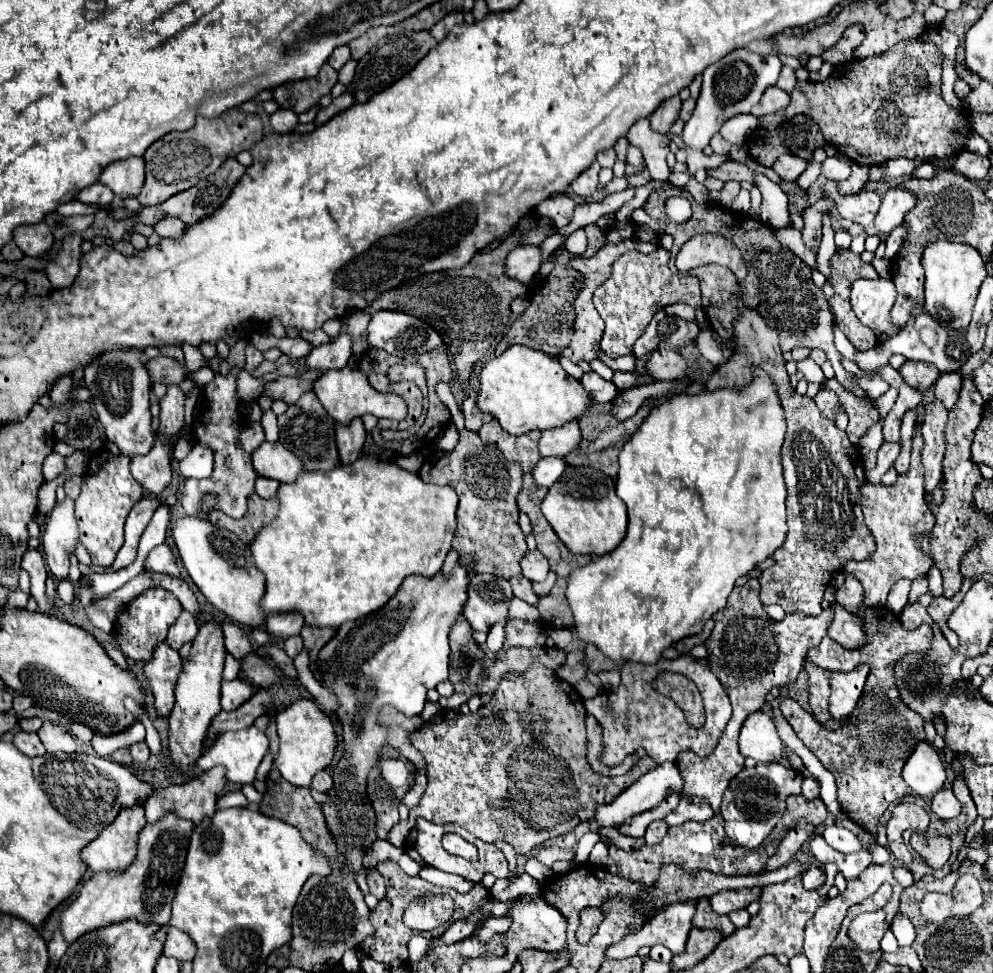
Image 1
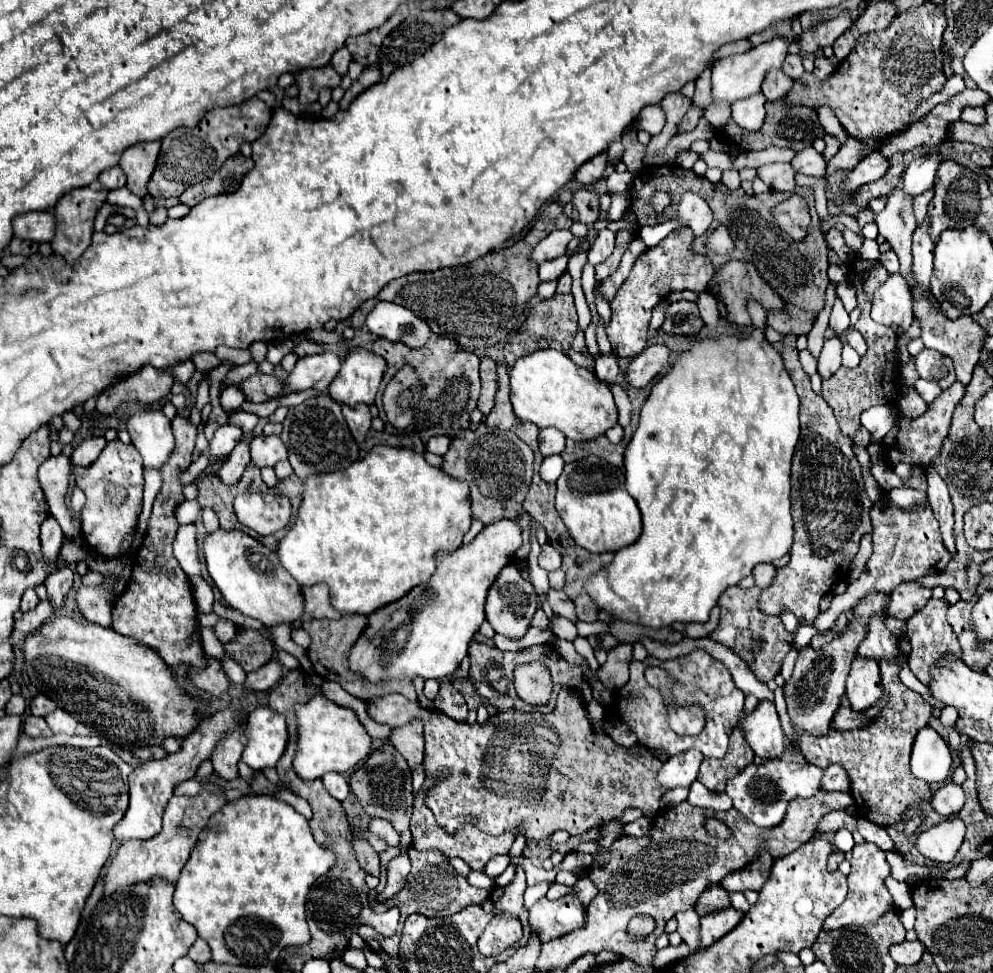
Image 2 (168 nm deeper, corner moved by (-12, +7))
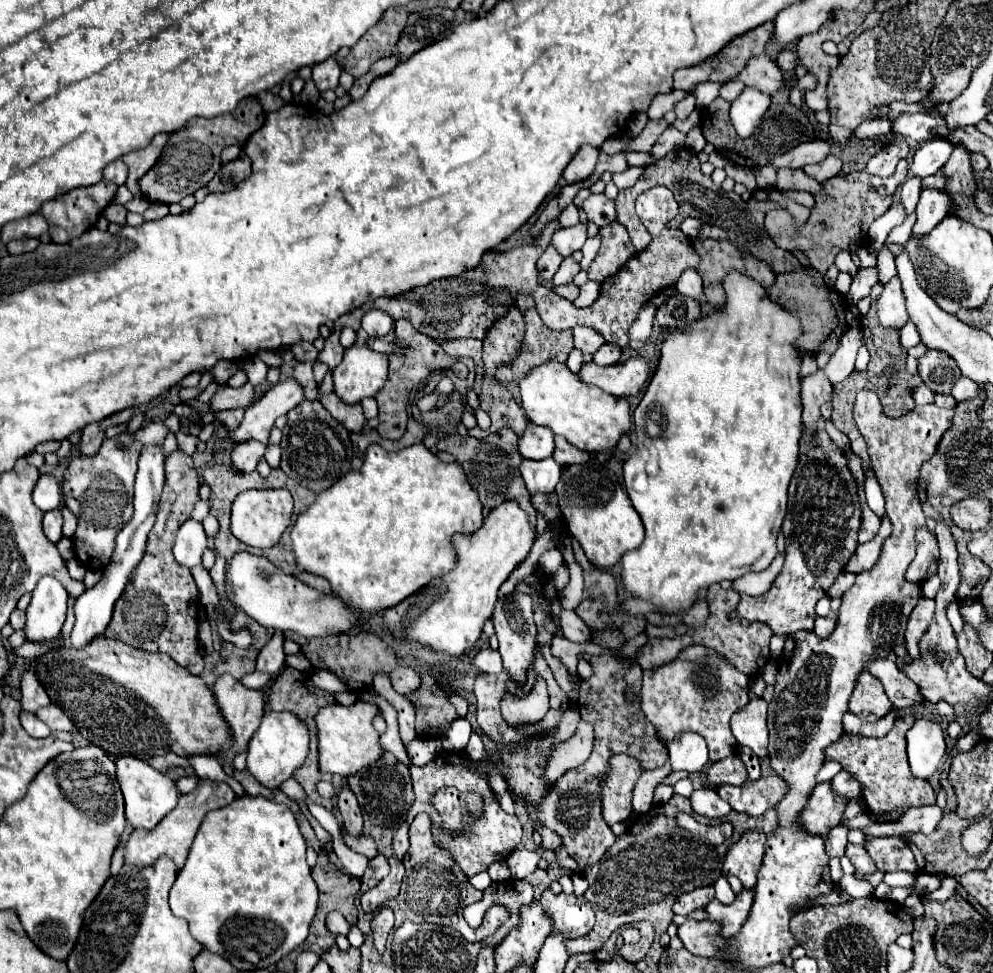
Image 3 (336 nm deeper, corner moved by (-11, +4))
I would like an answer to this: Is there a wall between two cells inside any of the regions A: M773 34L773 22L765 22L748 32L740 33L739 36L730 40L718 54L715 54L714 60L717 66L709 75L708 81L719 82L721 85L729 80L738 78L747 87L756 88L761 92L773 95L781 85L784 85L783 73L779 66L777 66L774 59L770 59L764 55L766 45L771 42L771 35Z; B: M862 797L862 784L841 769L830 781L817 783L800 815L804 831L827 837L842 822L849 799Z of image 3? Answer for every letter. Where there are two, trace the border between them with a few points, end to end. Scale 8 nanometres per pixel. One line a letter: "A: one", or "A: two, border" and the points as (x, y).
A: two, border (763, 54), (760, 53), (751, 57), (738, 72), (737, 77)
B: two, border (830, 780), (833, 789), (848, 799)

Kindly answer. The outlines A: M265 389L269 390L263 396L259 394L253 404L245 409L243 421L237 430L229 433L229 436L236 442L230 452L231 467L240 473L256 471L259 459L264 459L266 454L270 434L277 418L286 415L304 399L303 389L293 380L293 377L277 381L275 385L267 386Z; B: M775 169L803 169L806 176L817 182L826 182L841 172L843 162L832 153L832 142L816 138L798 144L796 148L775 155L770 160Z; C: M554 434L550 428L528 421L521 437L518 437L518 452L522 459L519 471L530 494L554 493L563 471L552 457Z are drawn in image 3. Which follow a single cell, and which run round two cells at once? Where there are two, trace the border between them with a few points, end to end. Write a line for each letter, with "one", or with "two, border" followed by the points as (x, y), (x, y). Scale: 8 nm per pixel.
A: two, border (236, 443), (252, 438), (266, 445)
B: two, border (832, 153), (816, 163), (805, 165), (803, 168)
C: two, border (551, 457), (539, 460), (522, 459)

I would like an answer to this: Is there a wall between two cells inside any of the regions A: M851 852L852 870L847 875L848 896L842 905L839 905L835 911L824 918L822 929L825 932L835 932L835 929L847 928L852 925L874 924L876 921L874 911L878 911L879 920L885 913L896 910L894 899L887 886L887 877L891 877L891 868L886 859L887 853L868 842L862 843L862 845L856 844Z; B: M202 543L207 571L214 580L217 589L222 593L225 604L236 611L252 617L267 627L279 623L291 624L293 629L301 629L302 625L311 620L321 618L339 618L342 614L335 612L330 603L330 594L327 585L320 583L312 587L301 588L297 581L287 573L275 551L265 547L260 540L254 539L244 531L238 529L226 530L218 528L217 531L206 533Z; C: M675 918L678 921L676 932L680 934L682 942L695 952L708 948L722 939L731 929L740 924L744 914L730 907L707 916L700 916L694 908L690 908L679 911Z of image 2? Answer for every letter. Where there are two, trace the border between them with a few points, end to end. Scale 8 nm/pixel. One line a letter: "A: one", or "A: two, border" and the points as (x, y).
A: one
B: two, border (301, 588), (302, 612), (291, 624)
C: two, border (701, 916), (698, 930), (699, 948)

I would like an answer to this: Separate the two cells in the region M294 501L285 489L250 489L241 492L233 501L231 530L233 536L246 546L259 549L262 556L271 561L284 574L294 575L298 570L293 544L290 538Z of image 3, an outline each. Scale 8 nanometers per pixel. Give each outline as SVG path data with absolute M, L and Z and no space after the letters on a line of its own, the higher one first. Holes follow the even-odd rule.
M250 489L241 492L233 501L231 530L233 536L246 546L259 549L259 552L273 548L281 536L291 528L294 501L285 489Z
M289 530L283 533L278 544L273 548L261 551L260 554L268 558L284 574L294 575L298 570Z

